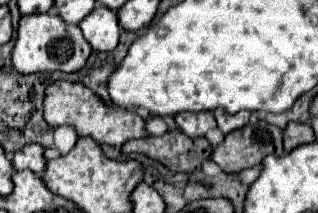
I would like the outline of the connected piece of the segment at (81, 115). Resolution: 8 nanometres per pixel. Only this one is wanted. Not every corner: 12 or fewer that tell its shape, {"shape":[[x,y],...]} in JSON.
{"shape":[[47,86],[43,118],[121,148],[147,136],[143,118],[109,110],[87,86]]}

